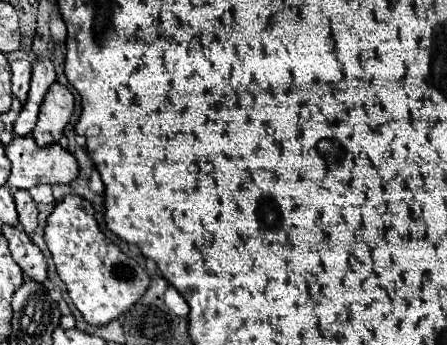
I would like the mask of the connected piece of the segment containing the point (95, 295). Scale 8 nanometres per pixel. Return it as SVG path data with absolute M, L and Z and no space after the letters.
M70 193L54 207L44 229L44 241L72 303L90 325L106 325L118 319L148 289L150 277L146 271L132 257L124 255L118 245L106 239L96 223L92 203L80 195Z

